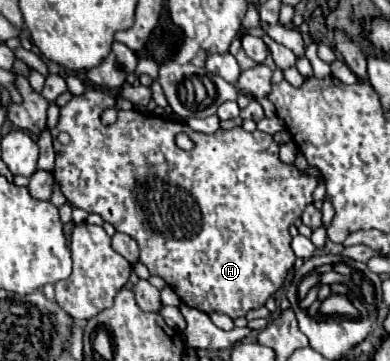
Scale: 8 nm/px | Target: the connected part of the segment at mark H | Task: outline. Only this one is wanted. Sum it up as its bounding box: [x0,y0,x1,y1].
[52,89,318,319]

